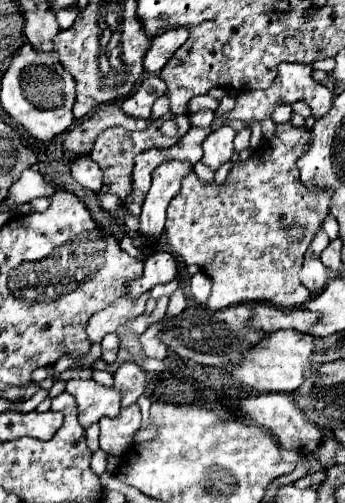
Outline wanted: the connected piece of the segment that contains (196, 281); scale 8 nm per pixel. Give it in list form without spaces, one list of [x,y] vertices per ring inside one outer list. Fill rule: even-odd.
[[[197,272],[191,278],[191,292],[193,292],[195,302],[205,304],[207,298],[209,298],[209,294],[211,294],[211,280],[209,280],[209,276],[203,274],[203,272]]]

